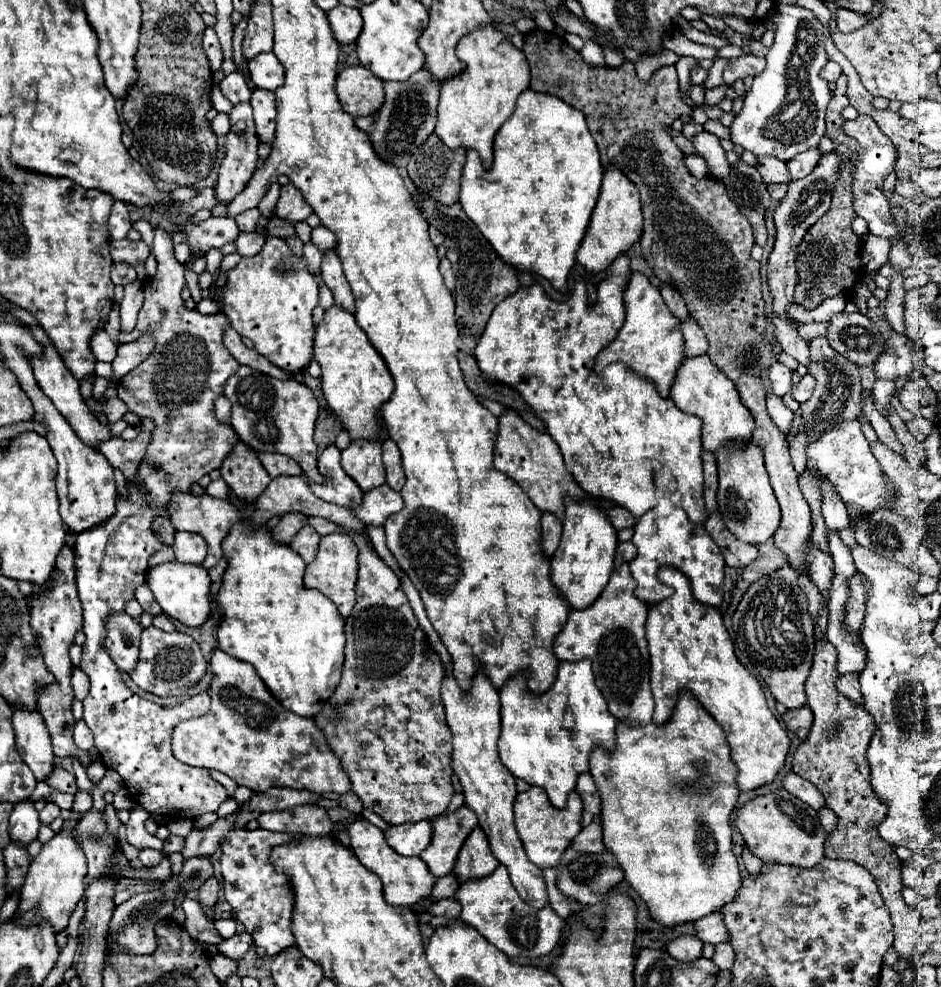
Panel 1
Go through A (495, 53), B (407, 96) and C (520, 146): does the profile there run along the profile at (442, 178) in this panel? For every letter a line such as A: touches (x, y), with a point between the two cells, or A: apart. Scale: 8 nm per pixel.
A: touches (446, 144)
B: touches (415, 150)
C: touches (460, 174)

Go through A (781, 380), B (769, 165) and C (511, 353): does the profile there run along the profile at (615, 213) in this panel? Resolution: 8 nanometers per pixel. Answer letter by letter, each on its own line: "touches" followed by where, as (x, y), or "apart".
A: apart
B: apart
C: touches (614, 259)

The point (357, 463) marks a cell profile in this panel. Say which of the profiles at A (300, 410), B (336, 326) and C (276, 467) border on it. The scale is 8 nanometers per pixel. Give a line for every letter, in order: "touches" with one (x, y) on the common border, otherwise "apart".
A: apart
B: touches (365, 438)
C: apart

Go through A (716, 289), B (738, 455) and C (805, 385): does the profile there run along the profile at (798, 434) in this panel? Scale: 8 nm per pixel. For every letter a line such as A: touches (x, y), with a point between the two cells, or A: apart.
A: touches (789, 451)
B: apart
C: touches (813, 387)

